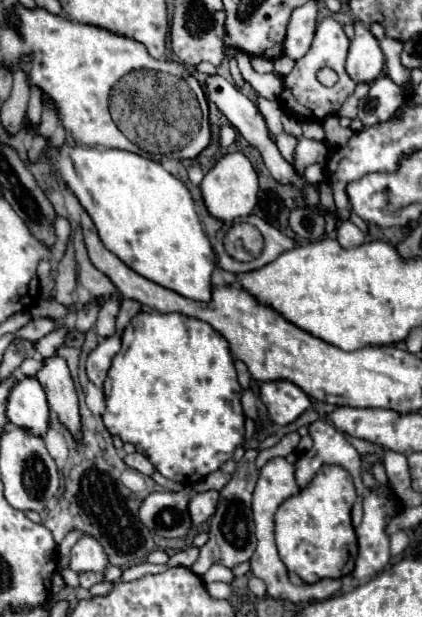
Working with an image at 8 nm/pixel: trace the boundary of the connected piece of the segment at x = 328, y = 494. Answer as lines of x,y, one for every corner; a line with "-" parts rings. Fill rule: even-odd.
325,466
307,488
303,488
297,496
291,496
283,502
275,514
275,540
279,548
279,556
289,572
295,572
303,582
315,584
323,578
343,578
353,572
353,564
357,558
357,538
351,524
351,506
355,502
355,488
347,470
339,466

